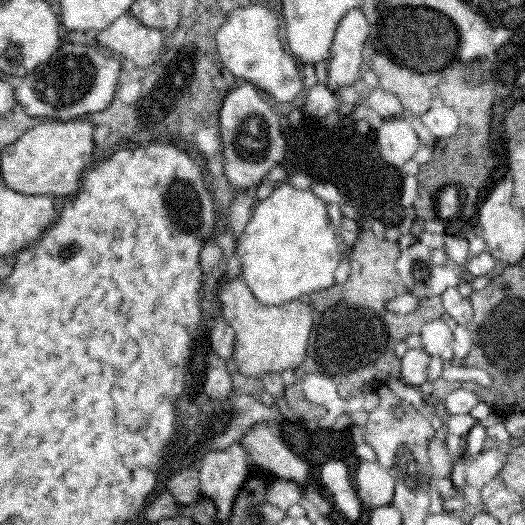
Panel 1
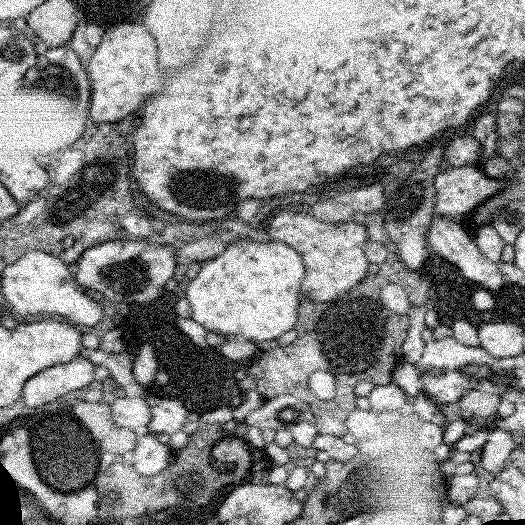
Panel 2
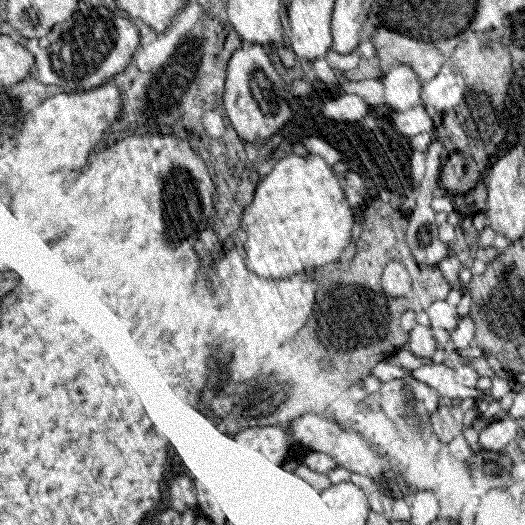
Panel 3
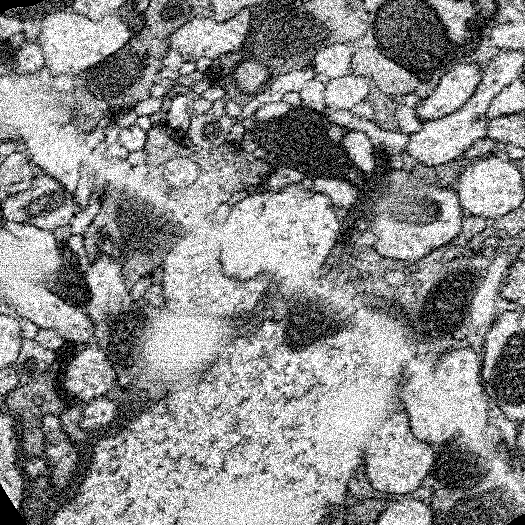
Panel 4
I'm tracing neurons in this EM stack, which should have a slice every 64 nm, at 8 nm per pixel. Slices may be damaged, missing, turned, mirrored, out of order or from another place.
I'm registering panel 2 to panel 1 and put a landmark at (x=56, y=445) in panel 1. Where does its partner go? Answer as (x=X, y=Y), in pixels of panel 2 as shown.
(x=409, y=30)

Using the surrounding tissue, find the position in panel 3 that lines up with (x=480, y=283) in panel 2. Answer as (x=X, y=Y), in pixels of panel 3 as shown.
(x=364, y=449)

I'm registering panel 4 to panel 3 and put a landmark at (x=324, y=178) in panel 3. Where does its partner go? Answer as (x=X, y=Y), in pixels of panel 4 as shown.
(x=301, y=202)

